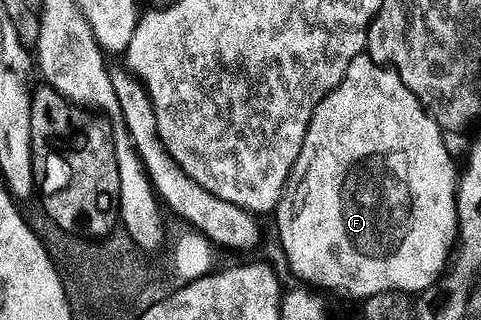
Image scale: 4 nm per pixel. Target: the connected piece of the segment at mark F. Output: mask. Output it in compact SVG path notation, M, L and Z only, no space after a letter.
M363 54L352 58L352 62L348 62L348 70L344 70L344 78L340 83L331 90L320 102L320 106L316 106L316 110L312 114L312 122L308 122L308 130L304 134L304 146L302 152L298 156L298 162L296 165L297 171L300 173L306 172L302 176L302 197L298 200L298 205L295 206L294 212L290 209L289 199L282 199L278 204L276 217L278 216L278 240L282 243L282 252L286 255L286 260L290 263L290 268L299 276L302 280L307 280L310 284L319 284L322 288L331 288L334 292L343 292L346 296L378 296L381 292L394 292L392 294L422 294L425 288L433 286L437 280L445 273L448 267L448 261L452 256L452 249L456 243L456 237L458 234L458 215L456 214L456 202L454 201L454 193L458 187L459 173L454 172L454 164L456 164L455 157L448 154L448 151L444 148L442 139L443 128L436 123L429 114L422 108L421 102L416 98L416 94L412 94L412 90L408 90L408 86L404 86L404 82L400 78L400 74L396 74L393 68L378 64L368 54Z

